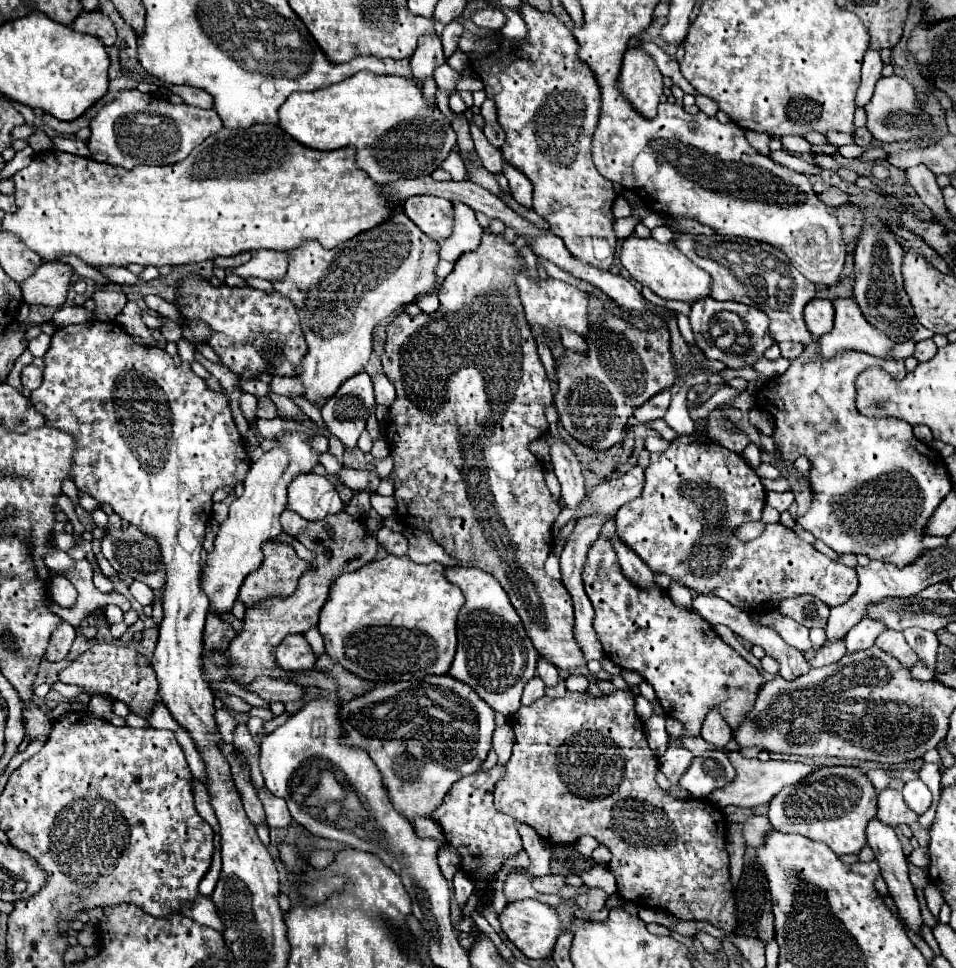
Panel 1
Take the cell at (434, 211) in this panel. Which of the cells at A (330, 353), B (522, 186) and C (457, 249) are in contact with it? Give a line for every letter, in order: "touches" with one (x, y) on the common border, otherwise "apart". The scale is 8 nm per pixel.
A: touches (417, 225)
B: apart
C: touches (453, 223)

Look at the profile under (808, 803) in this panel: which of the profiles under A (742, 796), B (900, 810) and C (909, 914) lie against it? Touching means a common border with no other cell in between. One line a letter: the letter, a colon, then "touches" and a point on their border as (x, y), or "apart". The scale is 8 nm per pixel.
A: touches (790, 785)
B: touches (876, 804)
C: touches (866, 829)

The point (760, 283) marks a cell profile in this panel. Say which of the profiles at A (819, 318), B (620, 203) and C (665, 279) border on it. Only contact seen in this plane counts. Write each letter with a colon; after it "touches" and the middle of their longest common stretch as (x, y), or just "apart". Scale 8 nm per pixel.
A: touches (805, 320)
B: apart
C: touches (695, 265)

